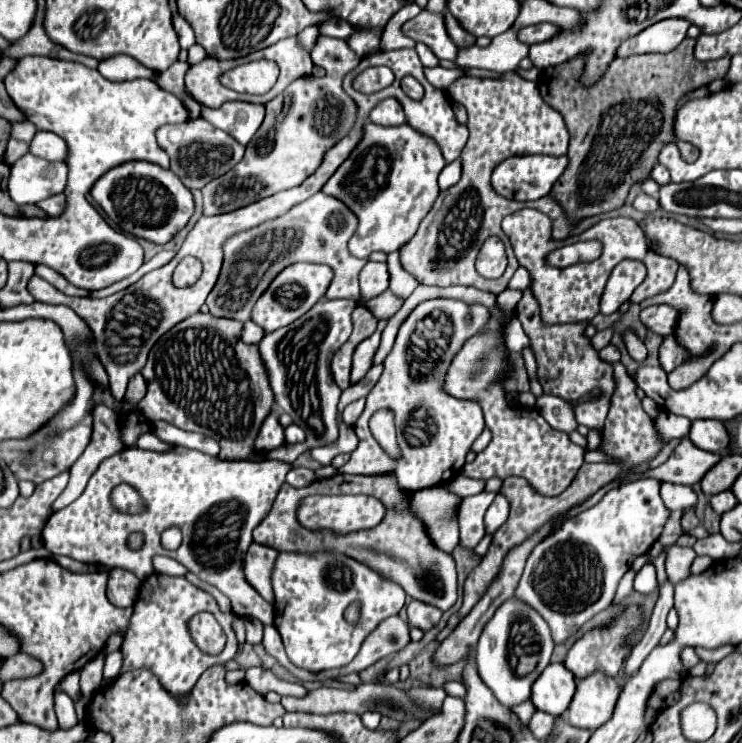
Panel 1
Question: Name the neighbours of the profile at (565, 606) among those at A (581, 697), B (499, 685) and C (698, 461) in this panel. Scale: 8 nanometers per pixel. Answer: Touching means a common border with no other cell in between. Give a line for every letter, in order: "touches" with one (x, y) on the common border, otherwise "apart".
A: apart
B: touches (540, 616)
C: touches (644, 477)

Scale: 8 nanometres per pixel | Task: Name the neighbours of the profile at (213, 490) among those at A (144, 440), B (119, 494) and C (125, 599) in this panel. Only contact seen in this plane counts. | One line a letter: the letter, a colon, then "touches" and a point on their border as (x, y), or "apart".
A: touches (153, 450)
B: touches (139, 495)
C: touches (128, 570)

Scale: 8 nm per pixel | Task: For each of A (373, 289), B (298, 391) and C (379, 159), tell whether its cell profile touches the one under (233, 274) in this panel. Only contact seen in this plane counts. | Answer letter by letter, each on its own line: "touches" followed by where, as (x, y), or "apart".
A: touches (359, 282)
B: touches (344, 298)
C: touches (356, 227)

